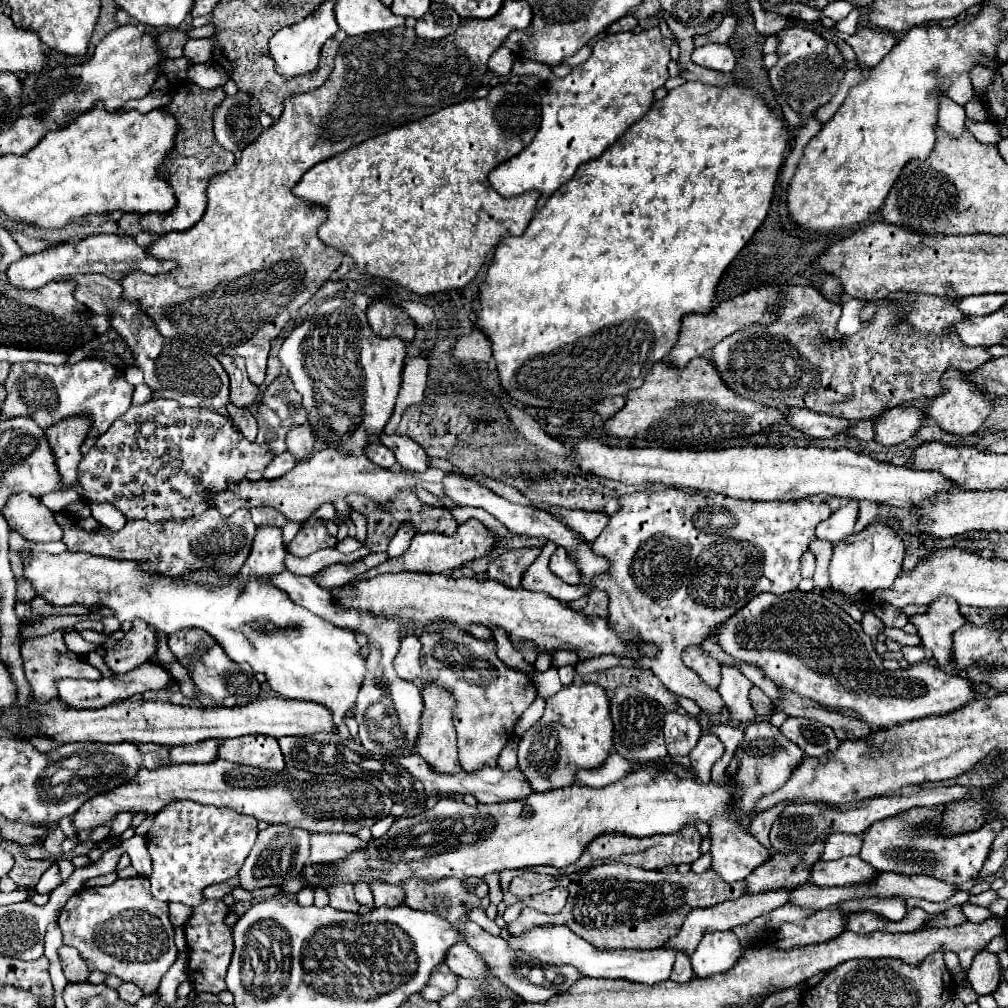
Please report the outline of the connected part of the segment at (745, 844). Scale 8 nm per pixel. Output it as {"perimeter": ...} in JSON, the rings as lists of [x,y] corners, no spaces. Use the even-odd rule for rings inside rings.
{"perimeter":[[[715,816],[709,822],[711,828],[711,854],[713,854],[713,870],[727,882],[745,880],[757,866],[769,860],[771,850],[761,846],[747,830],[743,830],[735,820],[727,820],[723,816]]]}

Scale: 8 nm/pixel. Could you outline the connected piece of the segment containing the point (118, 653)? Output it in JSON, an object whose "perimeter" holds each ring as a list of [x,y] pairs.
{"perimeter":[[[133,620],[131,630],[113,648],[103,650],[103,662],[113,674],[125,674],[157,652],[157,640],[153,630],[143,620]]]}

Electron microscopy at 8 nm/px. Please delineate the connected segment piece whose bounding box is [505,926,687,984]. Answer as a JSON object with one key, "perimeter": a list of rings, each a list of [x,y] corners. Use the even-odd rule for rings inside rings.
{"perimeter":[[[539,926],[531,928],[519,936],[507,936],[507,946],[511,950],[521,950],[533,958],[537,958],[543,964],[571,964],[577,966],[583,976],[591,978],[623,978],[639,984],[657,984],[663,980],[669,980],[669,974],[675,964],[677,954],[687,954],[673,948],[653,948],[653,950],[599,950],[591,948],[587,940],[581,940],[575,936],[567,926]]]}

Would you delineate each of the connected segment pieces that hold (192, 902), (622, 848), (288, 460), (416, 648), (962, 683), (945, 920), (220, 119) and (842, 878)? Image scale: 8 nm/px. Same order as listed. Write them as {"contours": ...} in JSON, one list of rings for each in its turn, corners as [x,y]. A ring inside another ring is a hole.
{"contours":[[[[171,802],[163,808],[147,834],[149,854],[153,858],[153,872],[149,876],[151,894],[161,902],[181,902],[195,908],[203,902],[203,890],[211,884],[225,882],[241,870],[247,854],[257,838],[257,820],[231,812],[229,808],[201,806],[195,802]]],[[[685,824],[679,832],[675,834],[655,834],[655,836],[647,836],[647,838],[629,838],[625,834],[603,834],[597,836],[583,854],[591,856],[591,864],[603,864],[603,862],[623,862],[629,866],[639,866],[645,870],[661,870],[669,864],[691,864],[701,856],[699,850],[701,844],[701,834],[697,832],[697,828],[693,824]]],[[[283,452],[283,454],[275,456],[275,460],[265,468],[263,478],[279,478],[279,476],[287,474],[295,464],[297,464],[297,458],[291,456],[289,452]]],[[[405,636],[401,640],[399,652],[393,660],[395,672],[403,680],[415,680],[421,674],[421,664],[419,664],[419,652],[421,652],[421,642],[417,636]]],[[[793,590],[783,596],[759,594],[755,596],[755,600],[747,602],[741,610],[737,610],[731,618],[727,618],[721,626],[717,626],[711,632],[711,638],[731,658],[759,668],[769,680],[773,680],[777,688],[811,698],[825,706],[851,708],[873,728],[877,726],[887,728],[887,726],[895,726],[907,720],[917,720],[933,714],[935,716],[949,714],[965,706],[967,702],[981,698],[981,694],[973,690],[971,680],[963,676],[955,676],[943,668],[935,668],[927,662],[919,662],[895,672],[885,670],[879,654],[871,646],[873,644],[871,638],[863,632],[861,624],[855,622],[847,612],[843,612],[827,598],[821,598],[817,590],[811,592]]],[[[955,906],[955,908],[945,910],[943,916],[937,916],[937,918],[933,918],[933,920],[929,920],[927,924],[929,924],[929,926],[955,926],[955,924],[963,924],[965,920],[967,920],[967,918],[963,916],[961,908]]],[[[239,90],[235,96],[225,96],[225,100],[213,112],[215,142],[239,156],[263,132],[257,112],[259,104],[245,100],[243,90]]],[[[845,856],[833,862],[817,862],[811,868],[811,882],[817,886],[861,886],[877,876],[871,864],[859,856]]]]}

